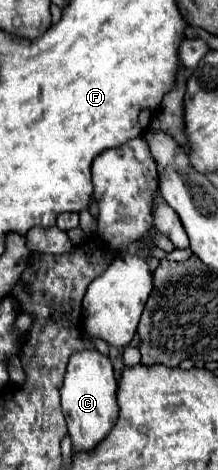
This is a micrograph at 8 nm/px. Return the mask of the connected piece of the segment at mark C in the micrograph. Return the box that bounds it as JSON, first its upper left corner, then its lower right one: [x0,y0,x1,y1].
[61,350,119,452]

